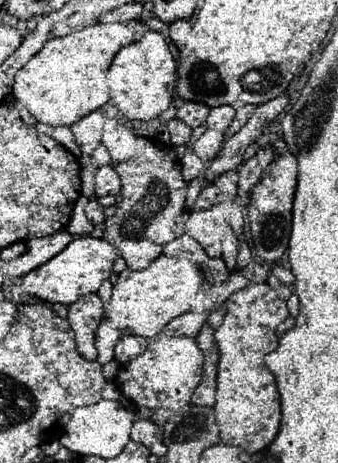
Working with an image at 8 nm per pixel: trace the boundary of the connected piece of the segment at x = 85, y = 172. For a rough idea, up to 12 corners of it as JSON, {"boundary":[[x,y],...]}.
{"boundary":[[81,169],[81,194],[95,197],[96,169]]}

